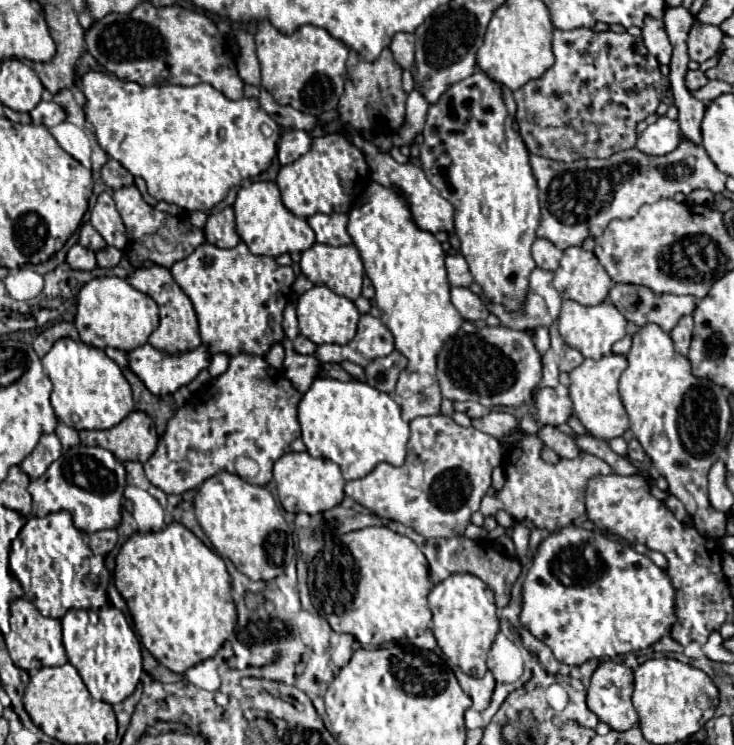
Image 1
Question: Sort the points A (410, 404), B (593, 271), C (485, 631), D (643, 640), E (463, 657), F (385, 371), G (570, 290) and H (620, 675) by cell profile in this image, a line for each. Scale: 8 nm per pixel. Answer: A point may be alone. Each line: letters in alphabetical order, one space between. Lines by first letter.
A
B G
C E
D
F
H

